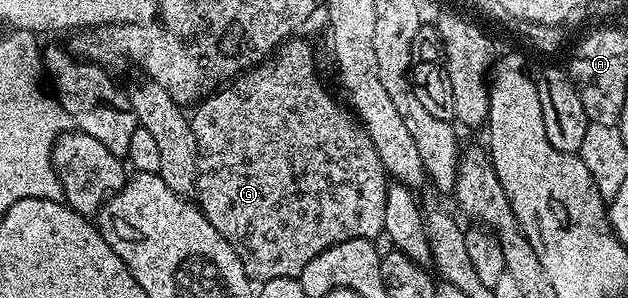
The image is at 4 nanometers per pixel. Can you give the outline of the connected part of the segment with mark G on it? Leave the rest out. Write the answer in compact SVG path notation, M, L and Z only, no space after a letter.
M291 37L281 44L265 61L257 64L253 69L240 75L231 85L223 86L206 96L193 108L190 125L195 133L198 146L198 176L195 179L193 194L198 195L196 206L204 218L211 223L236 249L240 261L244 265L246 274L254 281L265 281L276 277L295 278L324 249L328 249L334 243L343 243L349 239L377 240L377 235L384 232L385 197L388 186L388 174L386 167L380 161L380 153L372 145L361 122L356 121L345 106L338 107L338 103L326 92L320 76L314 72L314 51L299 37Z

